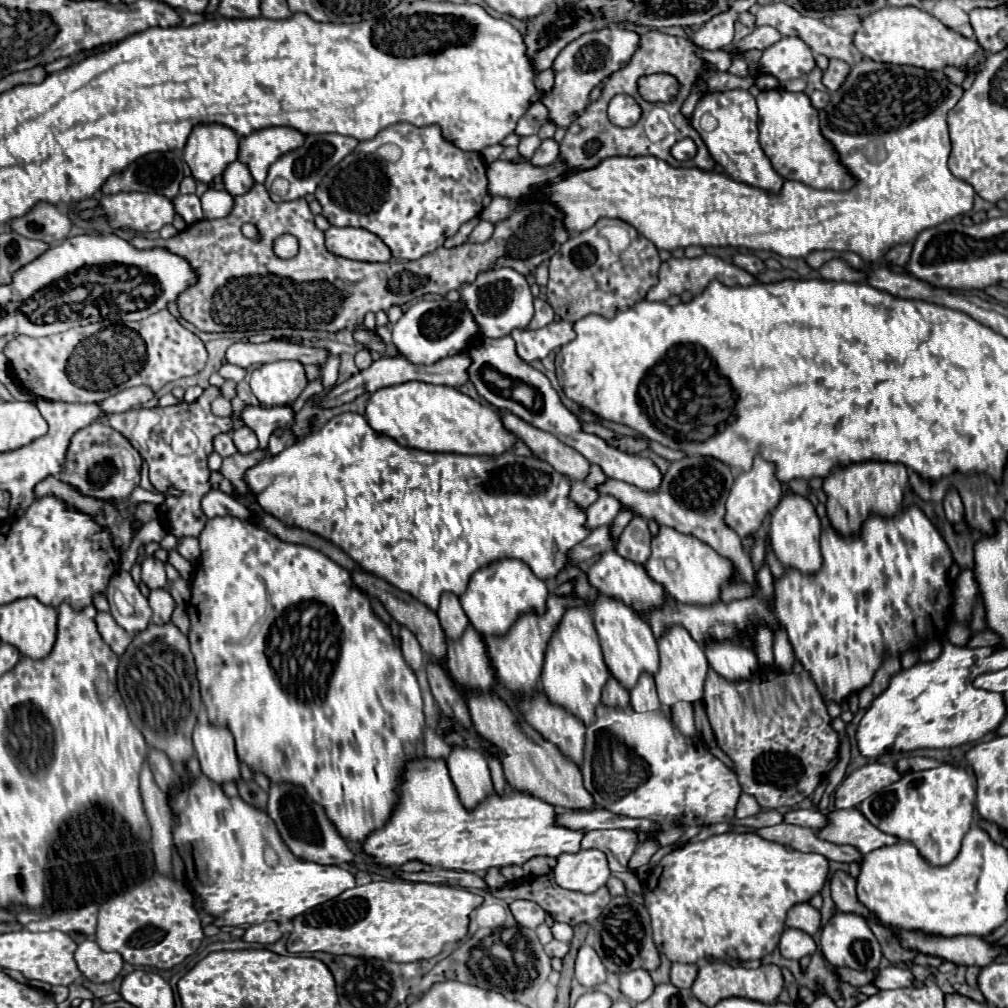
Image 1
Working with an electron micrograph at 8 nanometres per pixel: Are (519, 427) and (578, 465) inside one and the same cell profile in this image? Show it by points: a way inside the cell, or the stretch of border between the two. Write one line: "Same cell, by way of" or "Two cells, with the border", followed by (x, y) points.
Same cell, by way of (551, 441)

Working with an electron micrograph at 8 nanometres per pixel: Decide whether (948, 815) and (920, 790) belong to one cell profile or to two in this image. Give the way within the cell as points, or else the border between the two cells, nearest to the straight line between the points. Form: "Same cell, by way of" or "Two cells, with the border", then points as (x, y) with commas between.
Same cell, by way of (936, 802)

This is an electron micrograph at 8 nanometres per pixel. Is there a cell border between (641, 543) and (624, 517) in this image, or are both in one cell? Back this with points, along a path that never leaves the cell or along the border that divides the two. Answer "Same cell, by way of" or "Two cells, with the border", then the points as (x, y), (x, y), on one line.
Two cells, with the border (615, 543), (625, 530), (625, 527), (631, 522), (631, 519), (636, 516)

